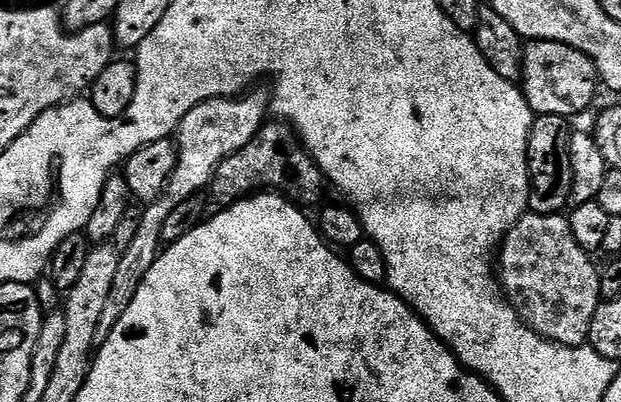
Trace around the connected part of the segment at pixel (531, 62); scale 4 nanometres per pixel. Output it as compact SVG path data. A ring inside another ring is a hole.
M530 40L524 49L519 84L533 113L537 116L574 118L592 106L599 89L599 77L597 66L590 56L563 42L550 40Z

